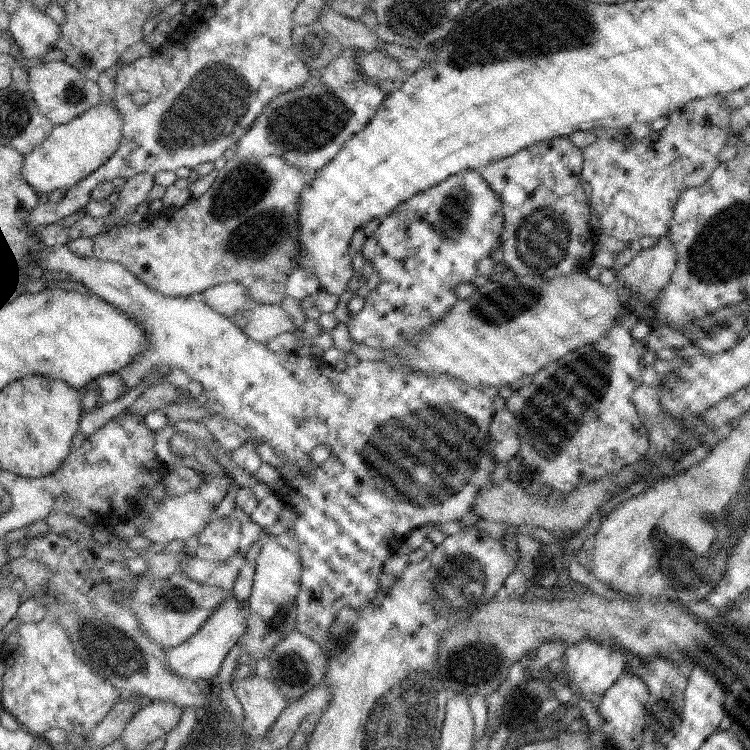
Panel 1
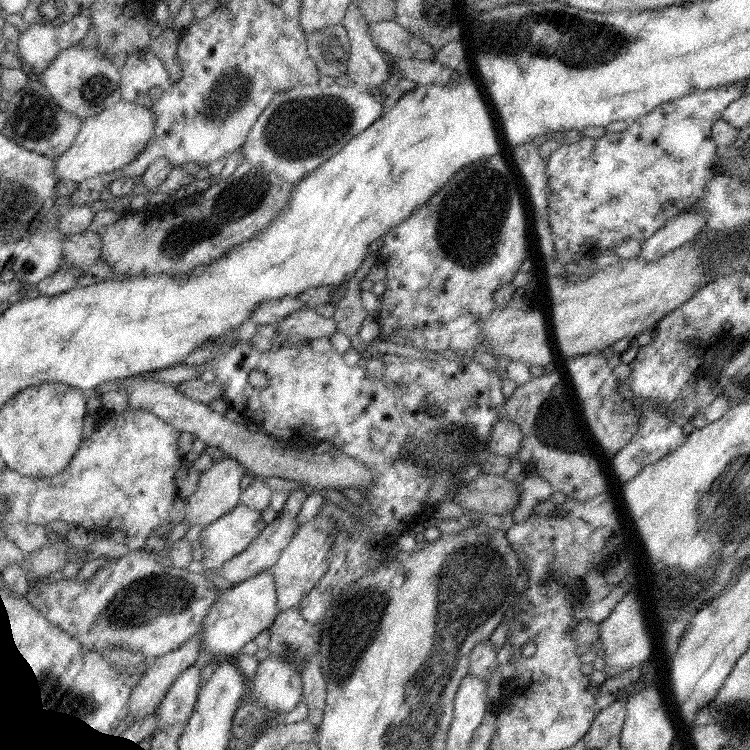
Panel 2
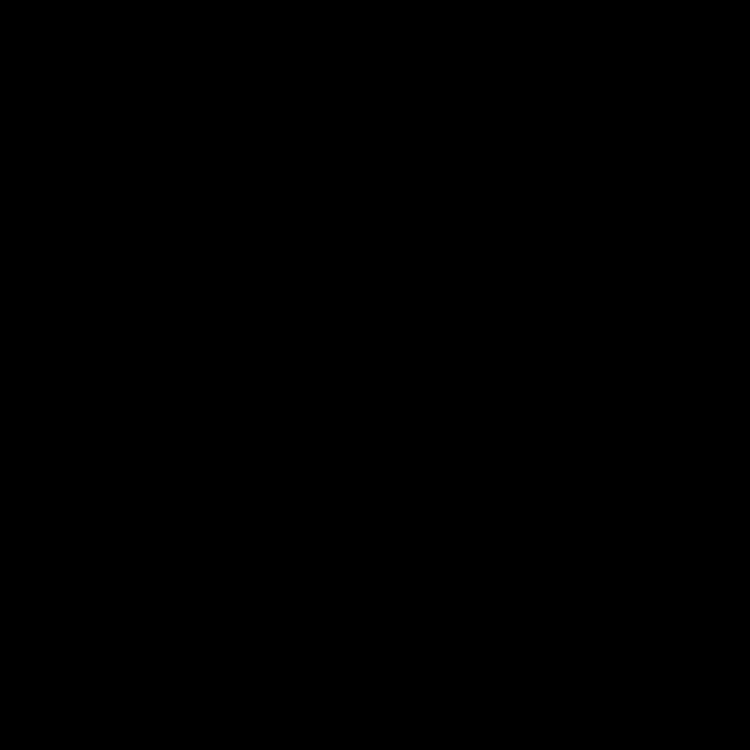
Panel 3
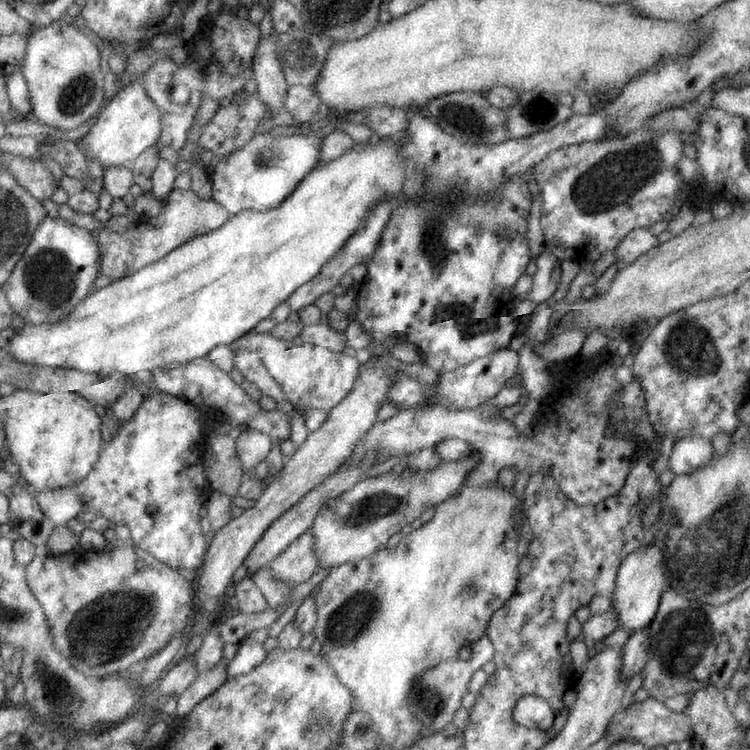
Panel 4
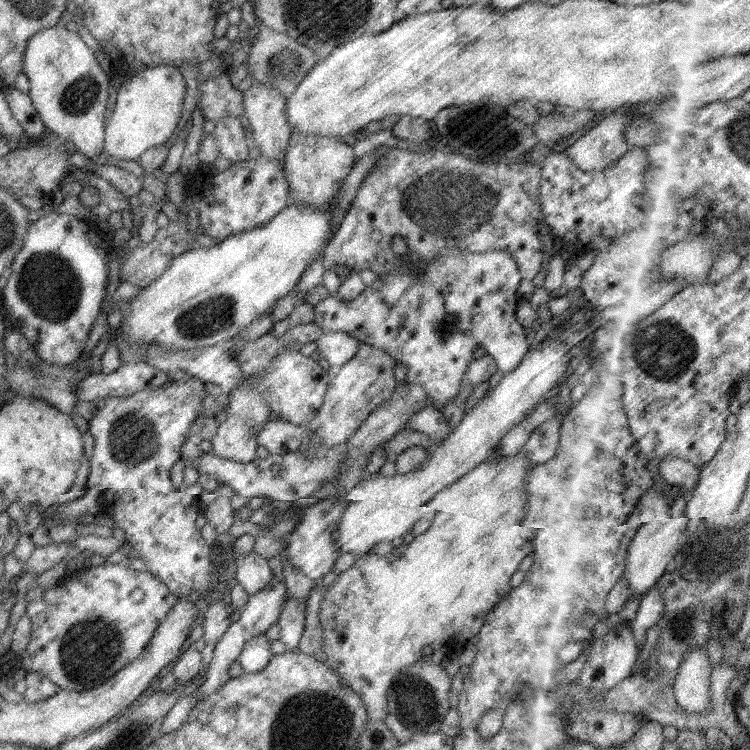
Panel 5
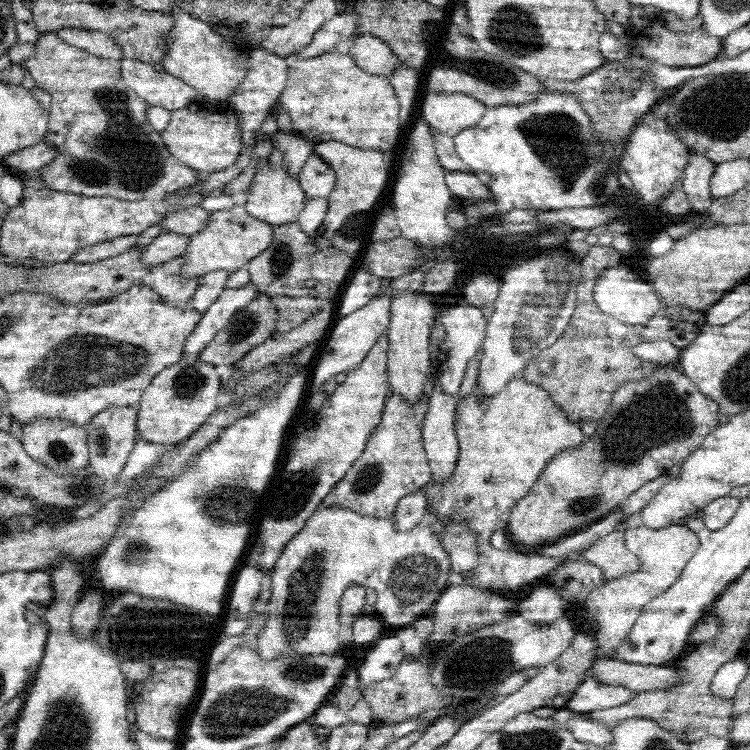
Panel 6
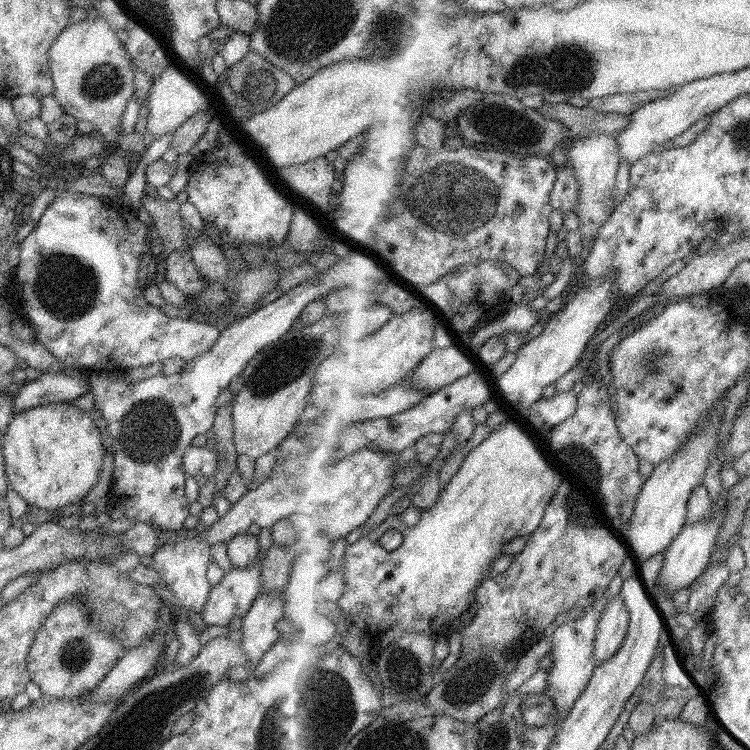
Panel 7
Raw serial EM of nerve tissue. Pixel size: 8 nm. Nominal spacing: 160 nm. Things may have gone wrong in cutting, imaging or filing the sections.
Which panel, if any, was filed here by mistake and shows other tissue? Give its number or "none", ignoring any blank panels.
6

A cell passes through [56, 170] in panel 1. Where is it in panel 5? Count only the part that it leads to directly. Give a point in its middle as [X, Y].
[148, 108]

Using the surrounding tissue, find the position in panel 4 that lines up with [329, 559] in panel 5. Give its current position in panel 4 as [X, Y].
[333, 549]

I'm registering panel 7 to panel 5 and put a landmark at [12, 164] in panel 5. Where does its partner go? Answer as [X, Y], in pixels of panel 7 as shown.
[28, 159]

